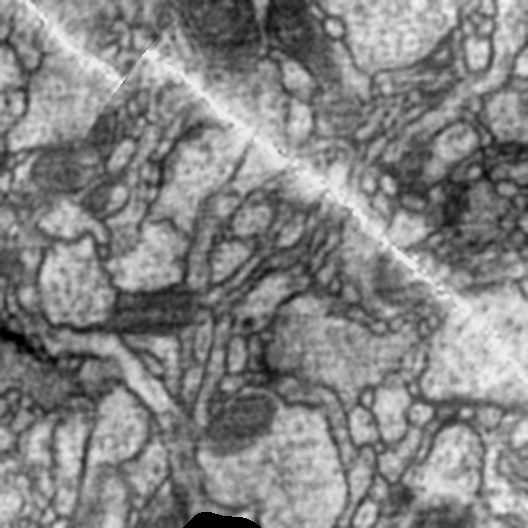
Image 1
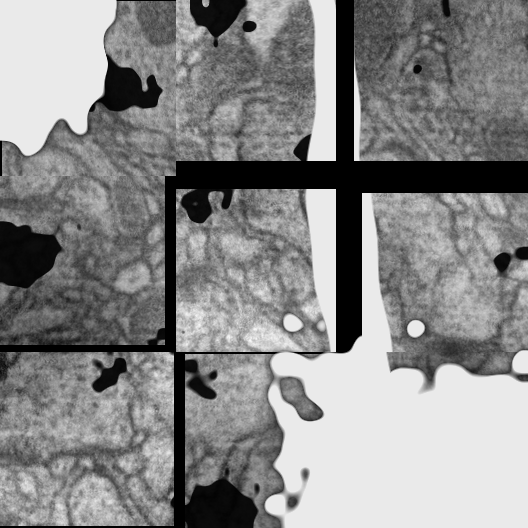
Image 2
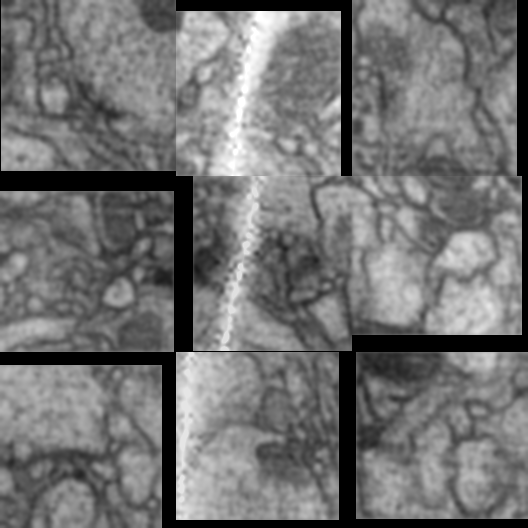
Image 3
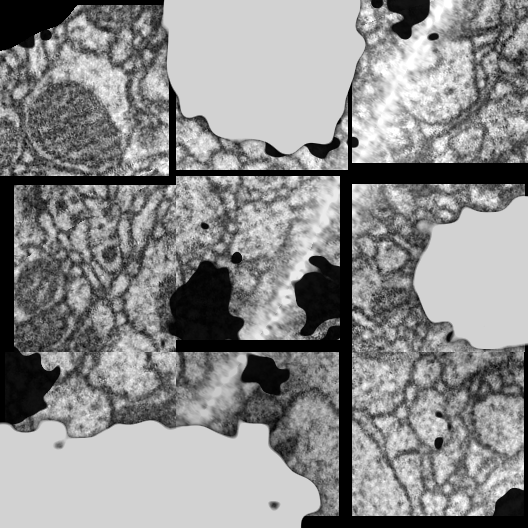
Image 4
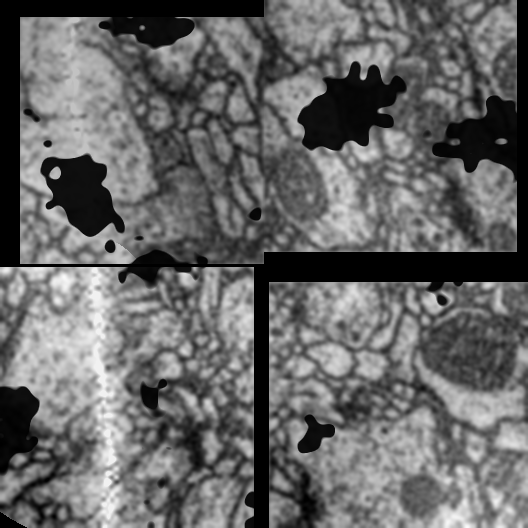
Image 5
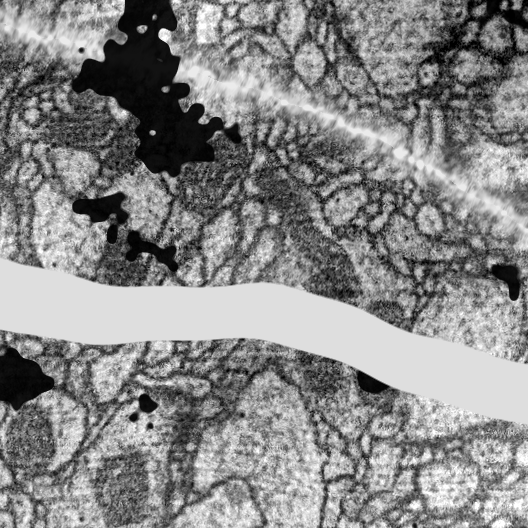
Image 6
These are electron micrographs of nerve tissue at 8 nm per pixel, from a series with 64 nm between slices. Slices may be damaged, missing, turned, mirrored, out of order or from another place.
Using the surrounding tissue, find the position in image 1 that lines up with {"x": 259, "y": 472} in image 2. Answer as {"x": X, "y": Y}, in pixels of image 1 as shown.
{"x": 317, "y": 424}

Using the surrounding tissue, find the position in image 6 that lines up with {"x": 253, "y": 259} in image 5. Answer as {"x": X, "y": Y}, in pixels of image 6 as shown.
{"x": 295, "y": 194}

